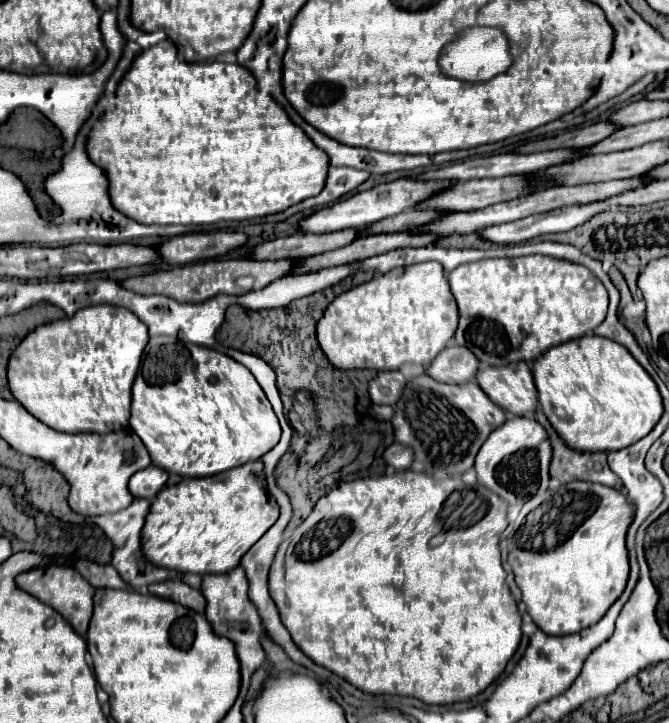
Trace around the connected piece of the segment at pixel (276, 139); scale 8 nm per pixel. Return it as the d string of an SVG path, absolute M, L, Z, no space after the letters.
M169 39L157 42L145 50L141 50L131 68L121 78L113 108L107 110L91 128L85 144L87 156L93 164L101 166L103 172L107 172L109 180L109 198L111 204L125 216L131 216L139 224L213 224L219 220L247 220L255 216L275 214L281 212L309 196L317 196L325 184L325 176L329 170L329 158L325 152L321 152L307 136L301 132L299 126L295 126L285 110L267 94L257 90L257 84L243 66L239 64L225 64L225 62L189 63L177 58L177 48Z

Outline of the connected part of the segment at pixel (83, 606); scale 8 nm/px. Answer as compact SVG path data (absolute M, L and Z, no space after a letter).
M61 565L38 567L17 574L15 582L19 588L29 592L37 600L41 600L41 602L49 604L51 608L55 608L57 612L61 612L61 616L65 616L65 620L73 626L73 630L77 634L81 634L81 636L87 634L87 626L89 626L89 620L93 614L93 586L77 570Z

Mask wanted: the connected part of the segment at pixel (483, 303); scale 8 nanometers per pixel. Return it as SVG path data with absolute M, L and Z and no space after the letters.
M549 256L461 264L449 272L449 286L459 308L455 342L475 352L483 366L517 360L531 364L551 346L591 334L607 316L607 292L595 274L585 266Z

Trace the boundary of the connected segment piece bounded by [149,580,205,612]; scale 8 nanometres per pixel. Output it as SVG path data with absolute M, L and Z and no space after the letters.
M167 580L167 582L161 582L161 584L151 584L149 586L149 592L153 596L161 596L165 600L173 600L189 610L195 610L195 612L205 612L205 598L199 590L179 582L179 580Z

